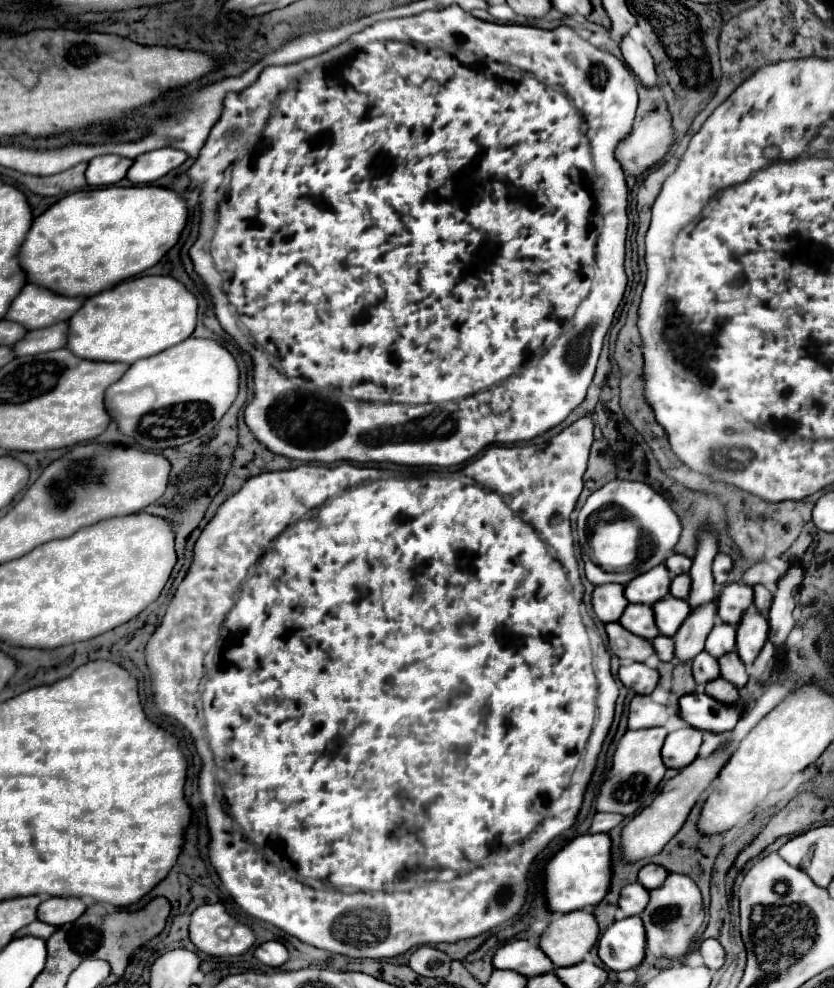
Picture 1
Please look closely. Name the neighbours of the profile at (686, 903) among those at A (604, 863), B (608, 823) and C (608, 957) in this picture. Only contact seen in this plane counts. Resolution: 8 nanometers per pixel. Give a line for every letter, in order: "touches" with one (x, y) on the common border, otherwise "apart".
A: apart
B: apart
C: touches (645, 933)

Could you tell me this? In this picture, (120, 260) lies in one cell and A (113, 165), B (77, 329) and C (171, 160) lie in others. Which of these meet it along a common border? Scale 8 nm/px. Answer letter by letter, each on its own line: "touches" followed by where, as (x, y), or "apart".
A: touches (101, 186)
B: touches (114, 286)
C: touches (143, 184)

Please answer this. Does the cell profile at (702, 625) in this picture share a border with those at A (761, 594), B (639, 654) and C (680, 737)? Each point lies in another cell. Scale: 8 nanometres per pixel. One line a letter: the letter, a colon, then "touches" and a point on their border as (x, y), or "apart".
A: apart
B: apart
C: apart

